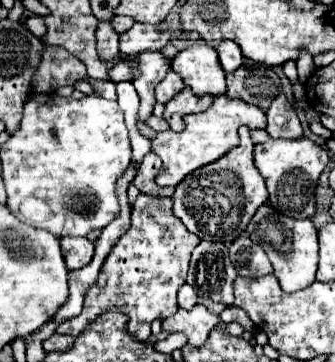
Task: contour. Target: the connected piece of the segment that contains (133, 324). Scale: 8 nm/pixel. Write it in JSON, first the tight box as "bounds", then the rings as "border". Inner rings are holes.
{"bounds":[56,193,198,341],"border":[[[140,193],[132,207],[132,225],[112,247],[96,283],[86,291],[82,313],[60,323],[56,333],[68,333],[76,337],[86,329],[86,323],[94,321],[102,311],[118,309],[130,319],[126,325],[128,333],[138,341],[148,341],[150,323],[176,313],[176,293],[182,283],[186,283],[190,253],[198,243],[198,237],[190,233],[172,213],[170,197],[152,197]]]}

